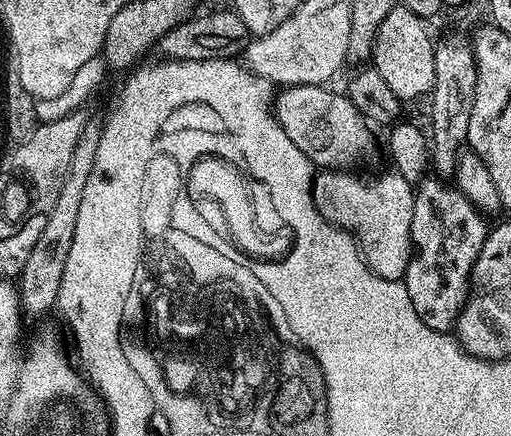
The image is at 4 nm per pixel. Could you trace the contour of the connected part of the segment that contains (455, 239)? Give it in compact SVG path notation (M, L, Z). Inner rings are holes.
M427 175L417 182L414 191L414 210L412 211L413 249L405 283L408 299L416 307L416 315L441 333L450 333L458 324L462 308L469 297L470 272L484 247L488 232L487 218L469 199L449 180L438 175Z

